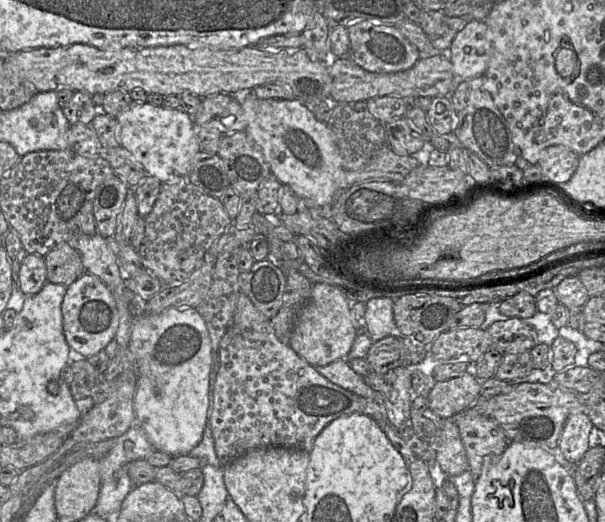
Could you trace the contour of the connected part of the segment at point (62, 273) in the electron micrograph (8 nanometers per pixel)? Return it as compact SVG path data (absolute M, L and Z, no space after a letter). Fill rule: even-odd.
M67 242L52 249L44 259L51 283L68 287L85 272L79 252Z

